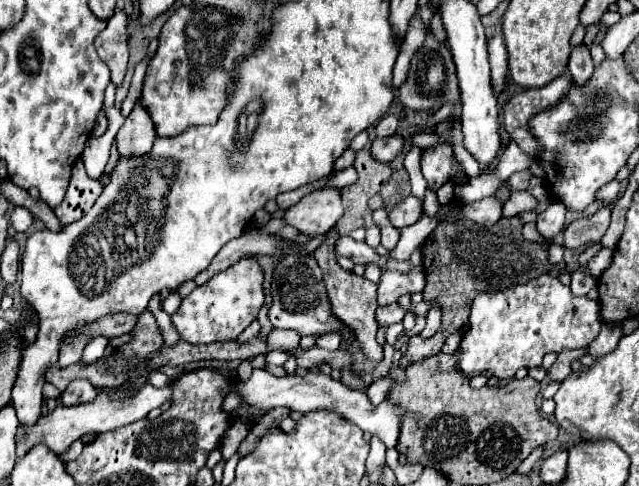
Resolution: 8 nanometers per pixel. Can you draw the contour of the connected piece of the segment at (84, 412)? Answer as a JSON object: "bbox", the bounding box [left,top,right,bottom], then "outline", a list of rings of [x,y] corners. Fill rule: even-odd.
{"bbox":[16,383,172,457],"outline":[[[146,383],[142,387],[138,387],[134,393],[132,389],[122,389],[122,395],[112,399],[110,393],[102,391],[98,393],[98,397],[90,403],[82,403],[82,405],[72,405],[72,407],[66,407],[66,405],[56,405],[54,411],[38,417],[38,421],[32,425],[32,427],[24,427],[24,425],[18,425],[18,431],[16,431],[16,455],[22,457],[34,443],[42,441],[46,443],[54,453],[64,453],[76,439],[80,439],[82,435],[88,435],[88,433],[104,433],[104,431],[110,431],[110,429],[116,429],[116,427],[124,427],[124,425],[130,425],[138,419],[144,419],[152,409],[156,407],[162,407],[164,403],[170,403],[172,401],[172,387],[170,385],[164,385],[160,389],[156,389],[154,385]]]}

